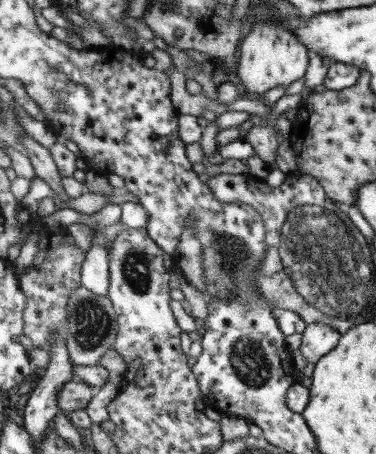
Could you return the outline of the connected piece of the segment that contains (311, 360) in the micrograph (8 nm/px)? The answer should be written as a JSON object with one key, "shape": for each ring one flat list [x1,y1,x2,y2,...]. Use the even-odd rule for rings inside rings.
{"shape":[[307,324,307,328,303,332,301,351,305,354,308,365,306,365,306,369,302,369,301,379,313,376,318,360,339,345,341,335,338,329,330,324]]}

